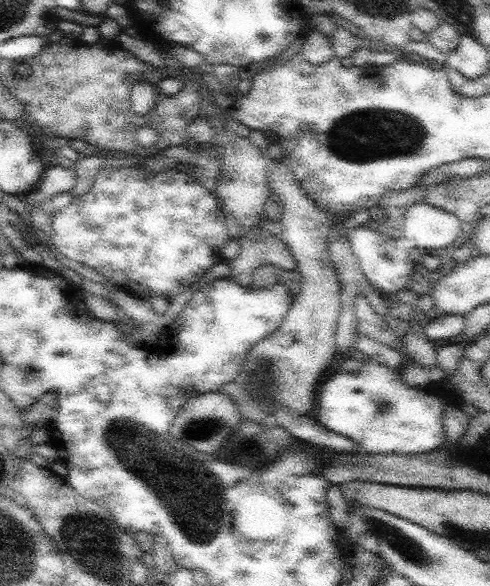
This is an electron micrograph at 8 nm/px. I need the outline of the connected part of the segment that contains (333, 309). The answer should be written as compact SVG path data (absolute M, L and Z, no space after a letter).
M283 159L273 160L270 178L270 194L276 194L282 208L279 222L283 231L279 235L295 257L302 285L285 315L284 323L253 346L233 382L239 384L245 394L251 396L263 410L267 410L269 423L274 425L273 408L279 406L287 408L289 412L297 412L299 416L314 414L321 377L339 352L336 330L342 309L341 291L328 246L332 226L344 218L319 208L301 188L297 177Z

